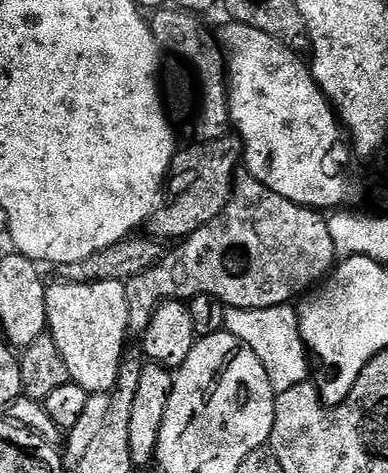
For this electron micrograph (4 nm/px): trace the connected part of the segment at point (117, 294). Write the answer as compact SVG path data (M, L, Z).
M97 281L96 284L66 284L55 282L46 289L43 298L45 328L55 344L63 365L67 367L70 383L87 394L108 391L109 372L116 353L124 355L123 339L129 333L129 313L125 303L125 288L120 281Z

